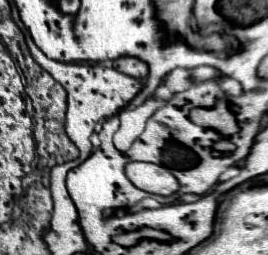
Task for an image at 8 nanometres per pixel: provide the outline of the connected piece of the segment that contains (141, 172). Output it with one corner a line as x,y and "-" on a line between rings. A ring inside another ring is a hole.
128,162
126,176
136,188
148,194
156,194
156,196
172,196
180,188
178,180
170,174
170,170
158,164

